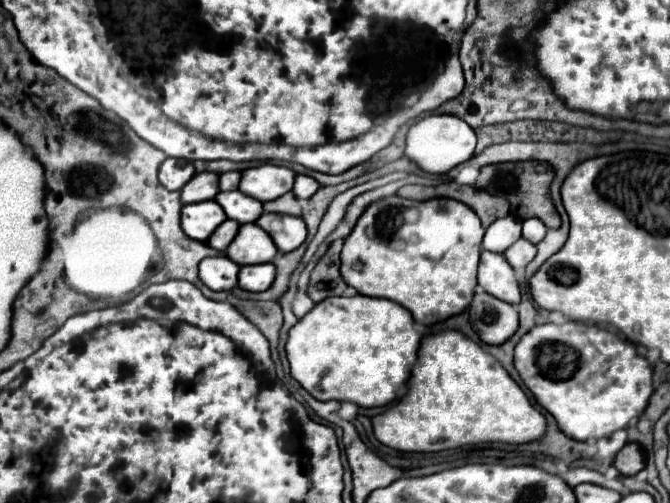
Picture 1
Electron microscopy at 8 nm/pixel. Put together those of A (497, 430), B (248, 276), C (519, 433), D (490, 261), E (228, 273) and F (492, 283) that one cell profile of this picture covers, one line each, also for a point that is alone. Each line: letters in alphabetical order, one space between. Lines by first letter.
A C
B
D F
E

